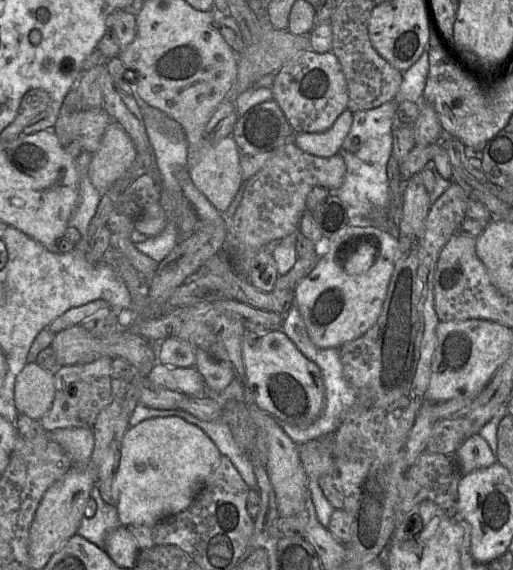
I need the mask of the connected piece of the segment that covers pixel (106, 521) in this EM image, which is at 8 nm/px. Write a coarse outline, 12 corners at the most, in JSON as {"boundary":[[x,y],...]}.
{"boundary":[[96,485],[95,514],[82,519],[77,535],[104,549],[107,535],[123,525]]}

